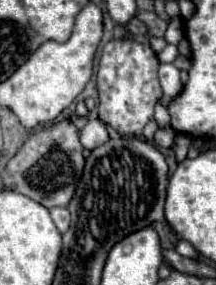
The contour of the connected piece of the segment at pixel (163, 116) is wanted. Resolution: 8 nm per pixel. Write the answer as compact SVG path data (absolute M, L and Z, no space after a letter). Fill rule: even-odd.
M157 102L155 105L154 119L160 128L170 125L169 112L160 102Z

